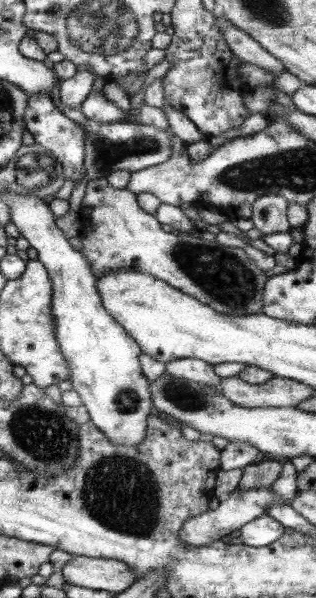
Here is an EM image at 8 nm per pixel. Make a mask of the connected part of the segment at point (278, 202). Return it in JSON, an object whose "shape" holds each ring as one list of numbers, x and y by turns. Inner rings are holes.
{"shape":[[265,194,252,204,252,217,254,227,263,235,276,232,289,231,287,221,288,200,280,194]]}

